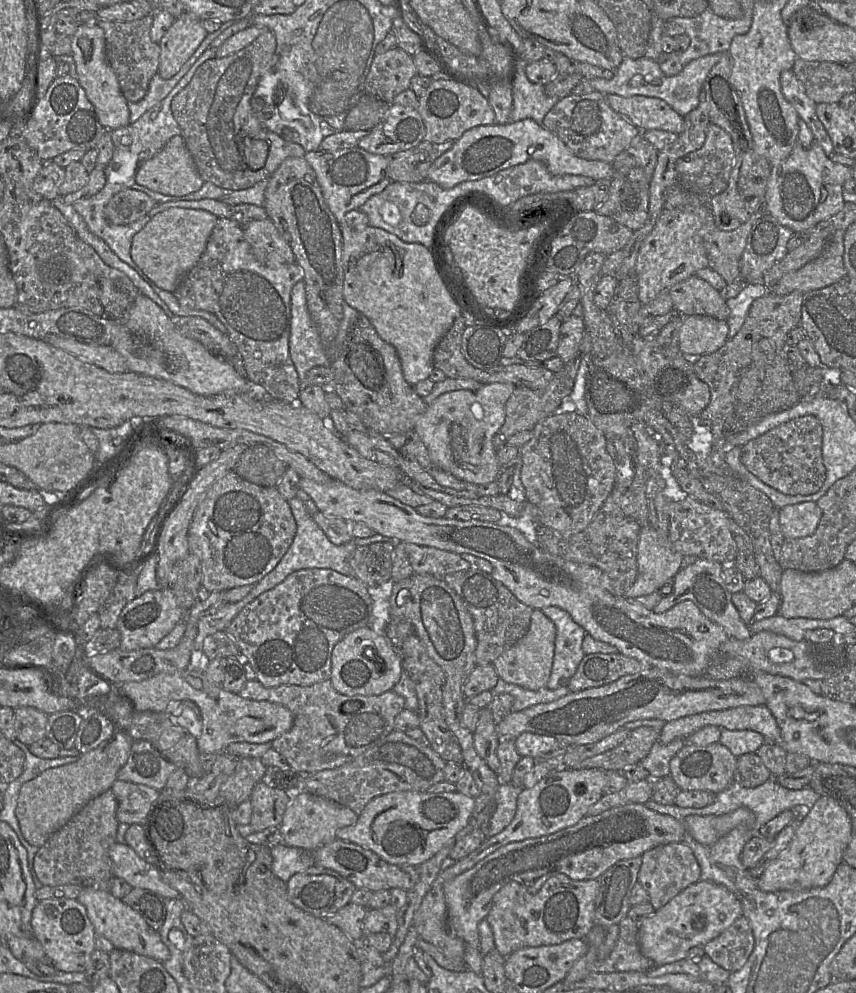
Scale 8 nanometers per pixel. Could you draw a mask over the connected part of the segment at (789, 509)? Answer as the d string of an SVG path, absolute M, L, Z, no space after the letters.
M814 501L786 505L779 509L780 528L785 538L802 538L816 530L822 510Z

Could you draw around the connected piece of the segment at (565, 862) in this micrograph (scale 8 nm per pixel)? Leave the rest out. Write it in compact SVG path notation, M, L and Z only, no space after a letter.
M626 804L599 815L585 816L575 825L553 834L509 843L445 883L448 929L466 944L463 956L466 968L482 975L478 924L486 918L494 895L505 884L511 881L544 881L556 874L565 874L574 880L599 879L618 861L641 857L654 847L683 842L685 835L703 845L712 845L738 826L753 826L754 819L753 812L746 807L723 815L690 815L677 820L644 804Z

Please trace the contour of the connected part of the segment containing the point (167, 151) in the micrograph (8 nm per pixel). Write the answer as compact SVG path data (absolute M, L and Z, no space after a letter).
M180 135L172 137L151 159L140 165L135 182L151 191L177 197L196 192L205 183Z

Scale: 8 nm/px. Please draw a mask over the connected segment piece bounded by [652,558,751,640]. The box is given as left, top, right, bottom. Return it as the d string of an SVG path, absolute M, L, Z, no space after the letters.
M698 558L694 563L677 572L671 581L673 591L662 597L652 611L657 614L663 613L684 600L691 600L708 619L720 625L729 637L738 640L748 639L751 636L749 625L741 619L731 600L732 594L723 579L723 569L724 565L720 562Z

